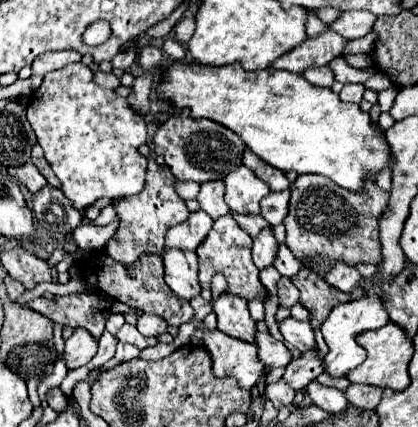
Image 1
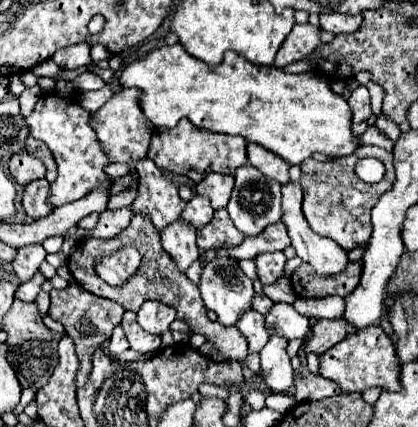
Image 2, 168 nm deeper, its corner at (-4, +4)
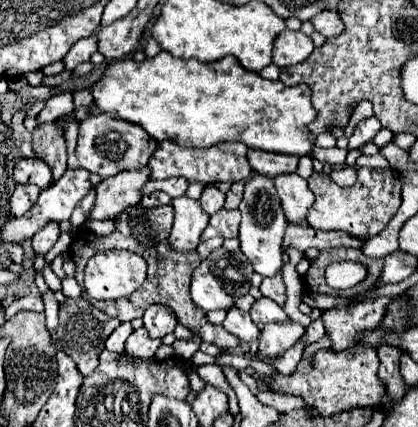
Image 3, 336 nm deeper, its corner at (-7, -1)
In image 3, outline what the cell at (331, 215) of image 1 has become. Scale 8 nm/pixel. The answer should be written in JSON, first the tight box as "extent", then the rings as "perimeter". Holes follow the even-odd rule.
{"extent":[308,167,402,239],"perimeter":[[[360,167],[358,181],[352,187],[338,187],[324,171],[312,173],[308,179],[308,187],[316,195],[314,207],[308,211],[310,227],[318,231],[344,231],[356,239],[370,239],[376,237],[388,221],[398,211],[402,197],[400,197],[400,177],[394,169],[372,169]]]}

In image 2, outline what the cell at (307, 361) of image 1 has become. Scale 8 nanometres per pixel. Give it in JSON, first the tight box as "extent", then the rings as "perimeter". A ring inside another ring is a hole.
{"extent":[305,318,357,356],"perimeter":[[[345,318],[317,320],[317,324],[313,326],[313,336],[311,336],[309,344],[305,346],[305,354],[315,352],[321,356],[325,350],[329,350],[331,346],[335,346],[337,342],[345,340],[347,336],[351,336],[355,332],[357,332],[357,328],[353,324],[349,324]]]}

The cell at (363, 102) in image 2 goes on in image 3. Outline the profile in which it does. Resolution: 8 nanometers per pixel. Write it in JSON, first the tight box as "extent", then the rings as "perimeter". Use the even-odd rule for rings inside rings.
{"extent":[350,117,380,149],"perimeter":[[[368,117],[364,121],[360,121],[356,127],[354,127],[354,133],[350,137],[350,149],[358,149],[362,147],[364,143],[372,141],[374,135],[380,131],[380,121],[376,117]]]}

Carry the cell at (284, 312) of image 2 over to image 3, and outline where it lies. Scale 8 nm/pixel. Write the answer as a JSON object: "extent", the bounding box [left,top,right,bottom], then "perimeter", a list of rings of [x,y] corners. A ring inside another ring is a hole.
{"extent":[250,299,290,327],"perimeter":[[[258,299],[252,309],[250,309],[250,315],[252,315],[252,321],[258,325],[258,327],[264,327],[264,323],[282,323],[284,319],[290,319],[284,309],[272,301],[272,299]]]}

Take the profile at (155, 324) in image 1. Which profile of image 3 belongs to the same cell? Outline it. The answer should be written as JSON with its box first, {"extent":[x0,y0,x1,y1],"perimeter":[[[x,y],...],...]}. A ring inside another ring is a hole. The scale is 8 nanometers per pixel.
{"extent":[142,305,178,339],"perimeter":[[[150,305],[142,319],[144,319],[144,327],[152,335],[152,339],[162,339],[164,335],[172,333],[174,327],[178,325],[174,311],[168,309],[166,305]]]}

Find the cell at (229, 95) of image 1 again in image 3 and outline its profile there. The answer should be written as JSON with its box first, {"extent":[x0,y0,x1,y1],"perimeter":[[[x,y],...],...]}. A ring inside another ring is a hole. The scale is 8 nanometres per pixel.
{"extent":[92,51,316,155],"perimeter":[[[166,51],[142,63],[114,61],[104,77],[94,83],[92,89],[96,107],[104,113],[116,113],[124,121],[142,125],[154,139],[176,139],[182,147],[210,147],[222,141],[242,141],[252,149],[284,153],[284,155],[310,155],[316,143],[316,135],[310,131],[310,123],[316,119],[316,109],[310,103],[310,91],[306,83],[294,87],[280,87],[278,81],[268,81],[254,71],[244,71],[236,57],[226,55],[214,63],[200,63],[196,59],[178,59]]]}

